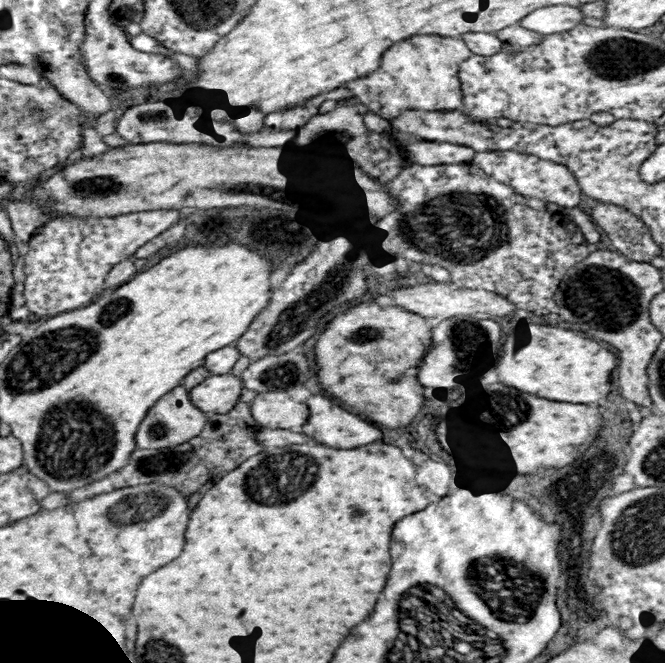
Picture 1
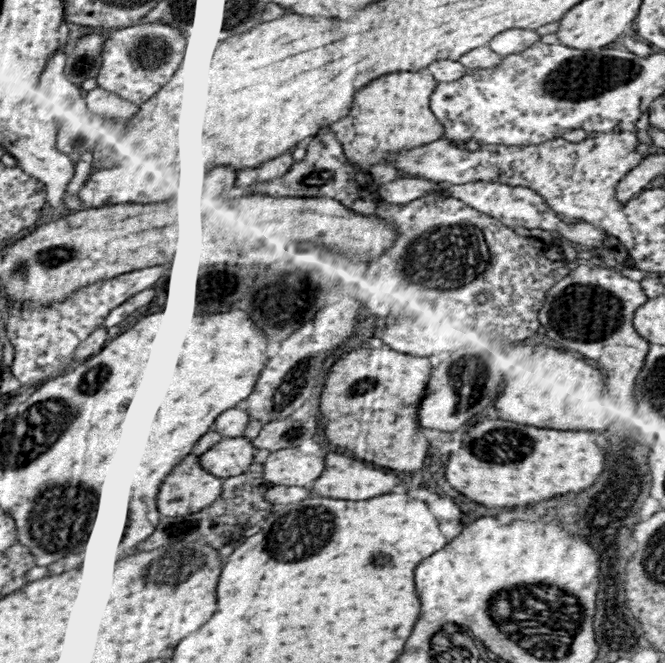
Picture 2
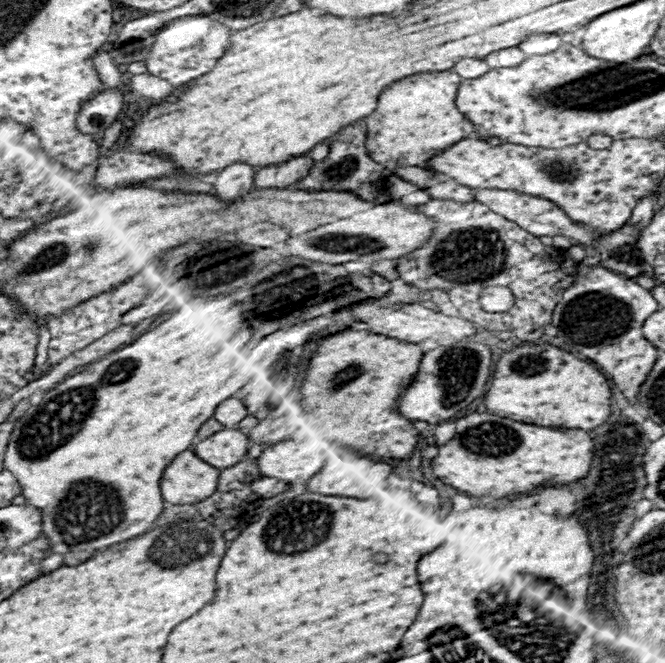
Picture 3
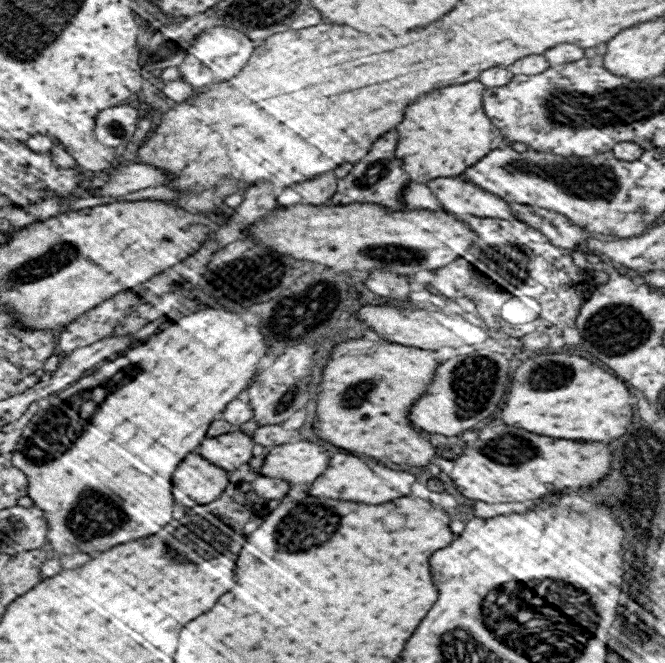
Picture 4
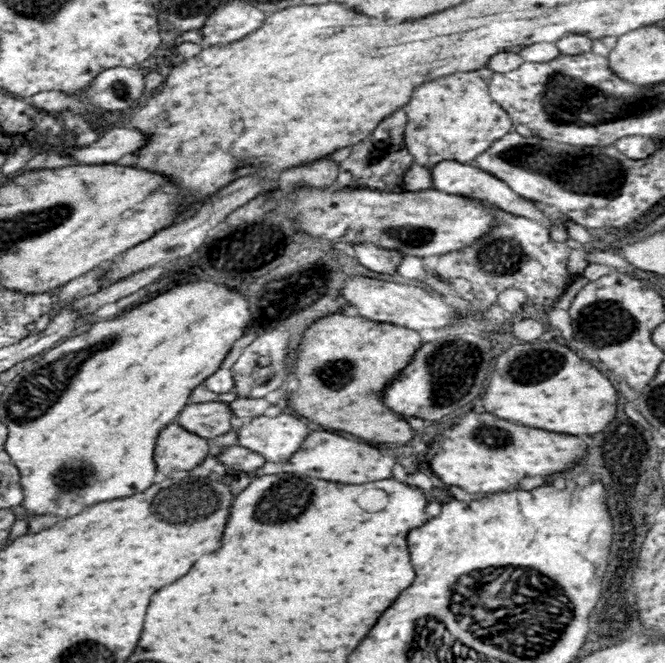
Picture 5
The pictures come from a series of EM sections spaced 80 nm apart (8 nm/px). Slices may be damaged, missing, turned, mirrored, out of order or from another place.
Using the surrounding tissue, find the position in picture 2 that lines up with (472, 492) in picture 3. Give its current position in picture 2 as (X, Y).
(482, 499)

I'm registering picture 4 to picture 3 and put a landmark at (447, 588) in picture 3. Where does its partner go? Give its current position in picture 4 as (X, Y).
(456, 589)

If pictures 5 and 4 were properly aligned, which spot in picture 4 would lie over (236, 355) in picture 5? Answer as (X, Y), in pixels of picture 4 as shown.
(248, 386)

